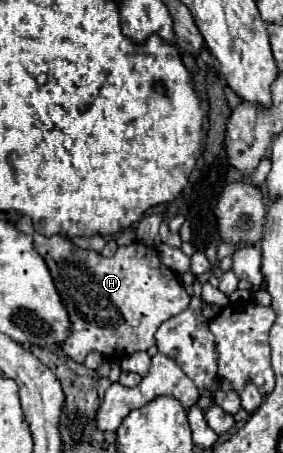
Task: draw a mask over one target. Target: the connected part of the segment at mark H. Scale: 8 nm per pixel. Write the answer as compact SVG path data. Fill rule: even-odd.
M21 216L21 220L17 222L17 230L33 236L35 250L47 262L47 268L59 290L59 296L63 298L63 306L71 318L71 334L65 338L65 342L61 342L61 350L79 364L83 364L85 356L93 350L103 354L105 358L125 358L139 350L147 350L149 346L155 344L153 334L157 332L157 328L165 320L177 316L179 312L183 312L189 306L191 298L187 296L185 288L181 286L179 276L171 268L161 264L155 248L149 248L141 242L133 242L129 246L119 246L115 256L105 258L99 252L75 246L69 238L65 238L61 234L43 236L43 234L35 232L35 228L27 216Z

